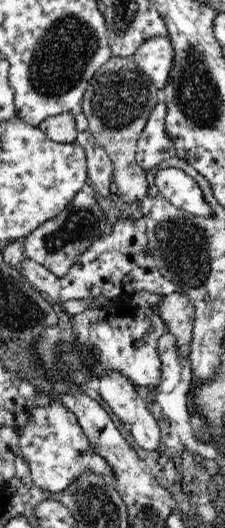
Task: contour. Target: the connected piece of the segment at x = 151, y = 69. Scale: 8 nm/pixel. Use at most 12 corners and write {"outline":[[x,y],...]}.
{"outline":[[169,37],[142,41],[132,60],[160,91],[174,48]]}

